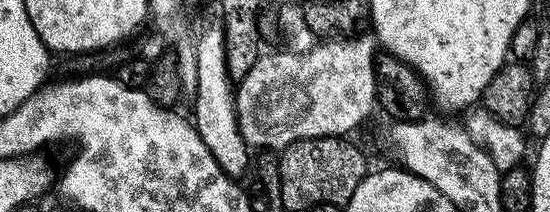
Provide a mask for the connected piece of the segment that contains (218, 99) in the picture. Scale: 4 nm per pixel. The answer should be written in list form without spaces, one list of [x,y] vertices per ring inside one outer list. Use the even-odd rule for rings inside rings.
[[[221,27],[206,28],[195,39],[197,85],[190,106],[191,121],[208,151],[229,176],[240,176],[250,166],[250,148],[245,145],[236,124],[236,96],[234,84],[226,72],[224,33]],[[249,154],[249,158],[248,158]]]

